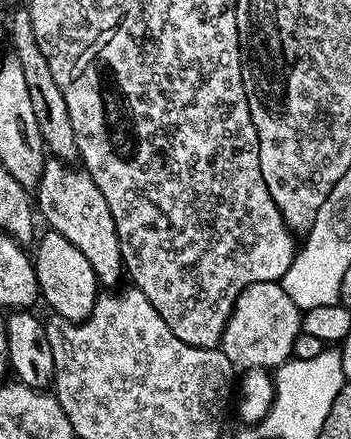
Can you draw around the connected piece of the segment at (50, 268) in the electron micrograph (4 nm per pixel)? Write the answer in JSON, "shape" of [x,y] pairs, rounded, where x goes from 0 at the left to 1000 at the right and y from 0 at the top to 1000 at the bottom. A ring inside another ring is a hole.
{"shape":[[[131,522],[103,554],[105,579],[91,581],[94,608],[111,638],[114,677],[151,704],[148,713],[168,724],[205,733],[234,733],[259,720],[276,690],[282,645],[271,629],[271,610],[248,595],[248,583],[191,547],[191,538],[168,538],[168,528]]]}

